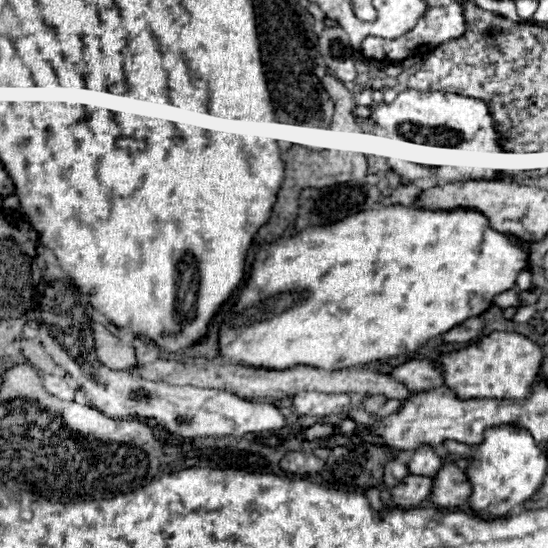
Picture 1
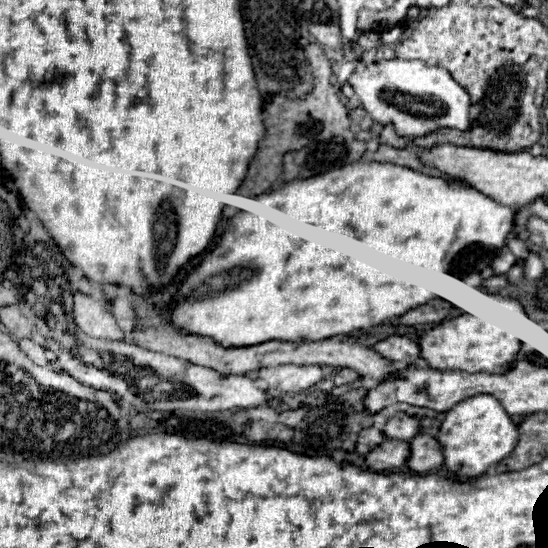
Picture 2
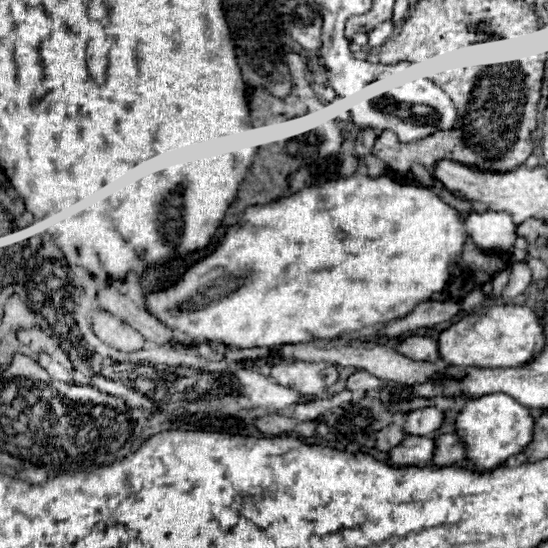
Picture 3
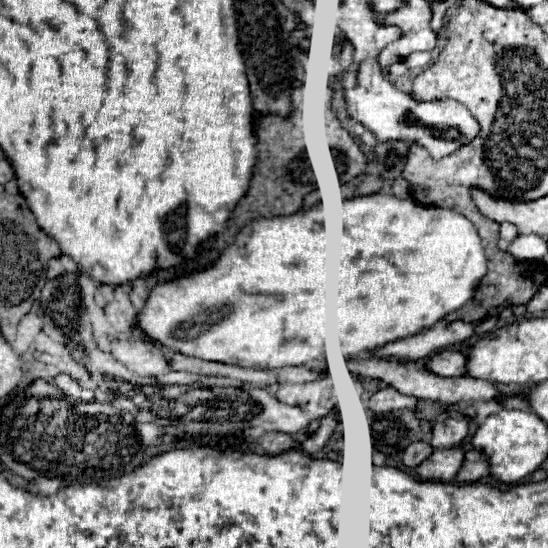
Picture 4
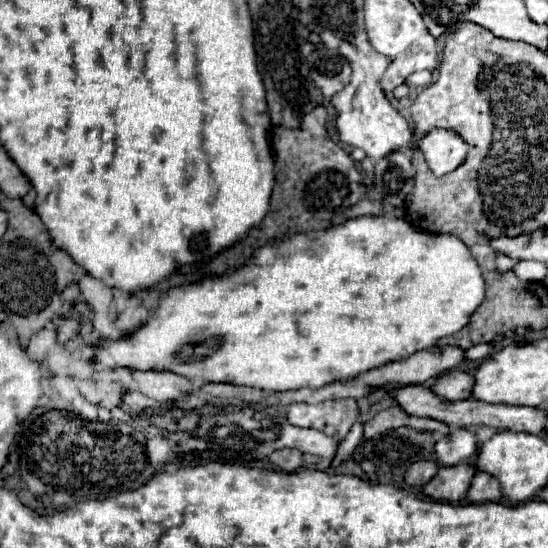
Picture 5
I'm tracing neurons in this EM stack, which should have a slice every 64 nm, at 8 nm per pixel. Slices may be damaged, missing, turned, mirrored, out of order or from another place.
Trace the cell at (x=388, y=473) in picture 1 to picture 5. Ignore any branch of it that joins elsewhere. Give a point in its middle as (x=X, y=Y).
(x=419, y=475)

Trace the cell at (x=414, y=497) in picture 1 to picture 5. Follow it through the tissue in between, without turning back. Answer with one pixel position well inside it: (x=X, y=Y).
(x=451, y=483)

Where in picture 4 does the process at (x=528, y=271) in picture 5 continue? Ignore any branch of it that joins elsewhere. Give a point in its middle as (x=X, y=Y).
(x=533, y=248)

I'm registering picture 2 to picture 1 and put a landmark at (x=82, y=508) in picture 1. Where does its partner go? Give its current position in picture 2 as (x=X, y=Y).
(x=49, y=469)

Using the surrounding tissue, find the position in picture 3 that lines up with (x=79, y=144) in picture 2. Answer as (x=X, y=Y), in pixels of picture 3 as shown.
(x=74, y=151)

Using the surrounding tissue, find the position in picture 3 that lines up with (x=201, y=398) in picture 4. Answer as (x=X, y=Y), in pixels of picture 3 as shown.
(x=190, y=379)

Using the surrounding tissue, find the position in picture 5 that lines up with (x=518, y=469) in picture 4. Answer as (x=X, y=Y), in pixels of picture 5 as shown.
(x=522, y=493)

